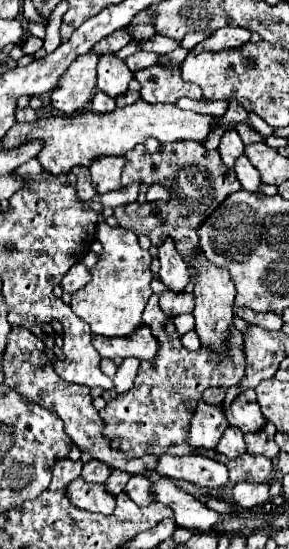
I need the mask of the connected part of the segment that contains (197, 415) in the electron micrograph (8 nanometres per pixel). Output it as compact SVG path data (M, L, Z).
M198 402L198 408L194 410L186 438L190 446L210 450L210 448L216 448L226 428L228 428L228 420L224 418L224 412L220 410L220 406Z

